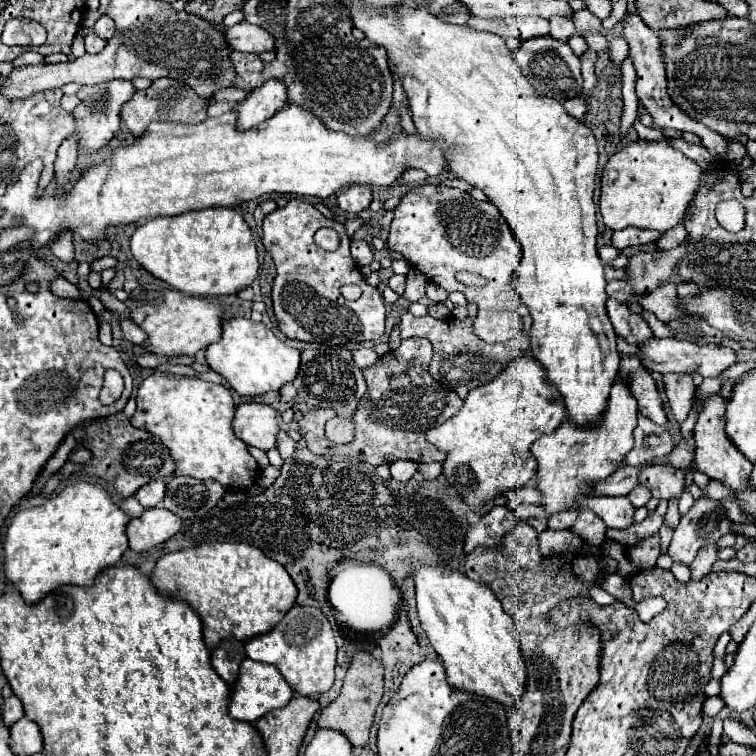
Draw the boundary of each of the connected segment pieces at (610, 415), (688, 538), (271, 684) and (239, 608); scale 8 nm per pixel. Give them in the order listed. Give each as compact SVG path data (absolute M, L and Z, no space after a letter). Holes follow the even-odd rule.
M618 373L606 403L606 417L602 417L602 425L594 425L594 429L574 429L574 425L564 419L554 433L534 441L530 451L538 461L536 483L538 491L544 495L542 505L548 515L574 509L576 495L592 495L588 483L606 479L614 473L614 469L618 469L620 461L634 445L632 431L636 427L636 417L638 405L630 393L630 381L626 375Z
M704 495L696 499L692 509L680 519L674 531L674 539L668 547L668 555L674 561L690 565L700 547L714 545L720 537L732 533L732 525L734 523L728 519L722 501ZM698 517L710 517L710 525L706 525Z
M246 659L246 661L240 665L238 683L236 683L234 689L232 689L230 717L236 719L236 721L254 723L258 717L266 715L268 711L272 711L272 709L276 709L276 707L288 705L290 699L292 699L292 689L288 687L288 683L284 681L284 677L278 673L278 669L276 669L274 665Z
M202 543L166 553L152 571L152 583L162 593L174 593L174 597L190 601L204 623L204 643L208 649L214 649L228 637L248 641L254 635L272 631L296 603L298 595L286 569L248 543Z

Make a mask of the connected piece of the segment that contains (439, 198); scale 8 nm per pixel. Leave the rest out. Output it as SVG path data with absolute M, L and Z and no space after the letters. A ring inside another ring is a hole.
M422 185L414 187L410 193L402 197L402 203L394 209L394 219L390 227L390 237L386 241L388 249L402 253L420 273L424 273L430 281L444 287L448 293L460 291L464 293L466 301L478 305L478 317L474 321L474 333L482 337L488 343L498 341L510 341L522 331L522 321L516 313L516 305L520 303L520 297L512 283L512 273L516 271L522 251L520 243L516 241L510 225L500 215L500 211L488 203L488 201L476 201L466 191L450 189L446 185ZM460 271L468 271L474 275L480 275L486 279L486 285L482 287L468 287L456 281L456 275Z

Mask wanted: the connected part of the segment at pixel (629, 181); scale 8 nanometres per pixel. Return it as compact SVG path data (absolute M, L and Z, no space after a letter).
M630 143L626 149L618 151L610 157L606 163L604 175L602 175L602 193L600 193L600 213L602 221L608 229L624 229L628 225L638 229L656 229L656 231L668 231L676 227L682 221L682 213L688 209L694 193L698 191L702 183L702 169L688 159L682 151L674 149L670 143Z

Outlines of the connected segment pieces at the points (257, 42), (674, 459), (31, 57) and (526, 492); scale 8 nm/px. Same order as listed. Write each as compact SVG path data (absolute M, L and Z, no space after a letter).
M242 21L234 27L226 27L226 39L234 51L264 53L276 51L276 39L262 27Z
M686 439L686 441L680 441L680 445L676 445L670 455L654 459L652 463L670 463L674 467L690 467L692 459L694 459L694 441Z
M26 51L18 59L14 59L12 63L14 63L14 67L24 67L24 65L42 65L46 61L44 61L44 55L34 53L34 51Z
M526 485L526 487L522 487L522 489L514 491L514 493L516 493L516 497L522 499L524 503L532 503L532 505L538 503L538 491L536 491L532 485Z

